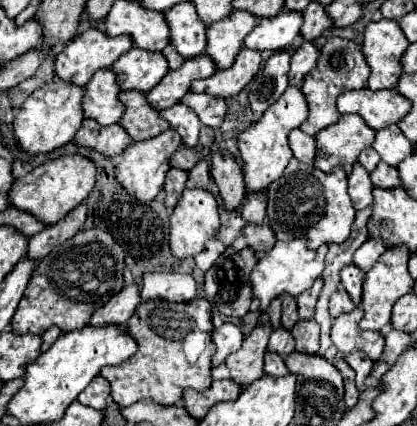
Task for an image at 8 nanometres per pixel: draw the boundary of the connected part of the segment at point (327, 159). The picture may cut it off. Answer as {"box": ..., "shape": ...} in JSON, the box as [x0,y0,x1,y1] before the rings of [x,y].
{"box":[314,114,376,174],"shape":[[[344,114],[336,124],[316,134],[318,152],[314,166],[330,172],[334,166],[342,164],[346,174],[350,174],[360,152],[372,148],[374,136],[376,130],[368,130],[368,126],[364,126],[364,120],[358,114]]]}

